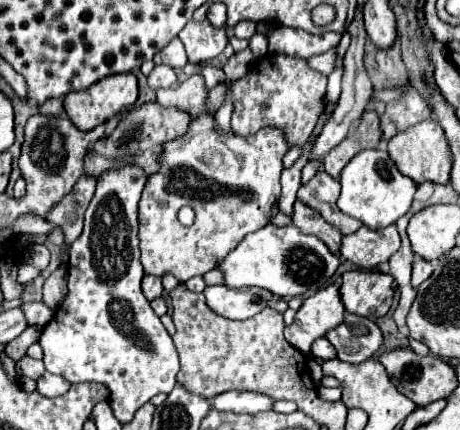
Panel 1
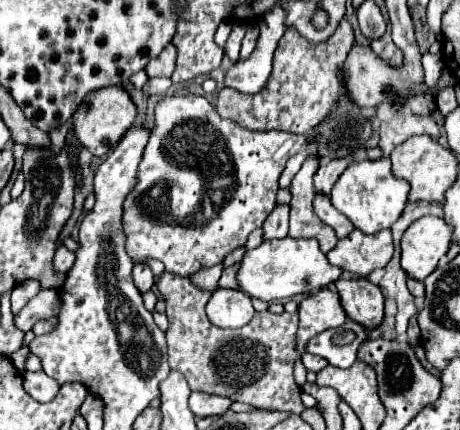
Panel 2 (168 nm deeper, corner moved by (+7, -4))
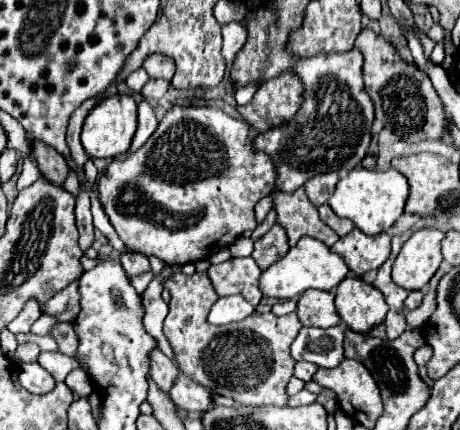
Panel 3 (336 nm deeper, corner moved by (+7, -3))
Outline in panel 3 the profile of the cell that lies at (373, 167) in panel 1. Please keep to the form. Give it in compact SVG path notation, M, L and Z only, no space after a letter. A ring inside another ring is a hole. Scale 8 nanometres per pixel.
M354 168L348 176L344 176L328 200L330 208L336 216L352 220L360 230L366 234L380 234L386 232L404 212L404 202L408 198L408 180L390 168L388 172L378 170L366 170L366 168Z

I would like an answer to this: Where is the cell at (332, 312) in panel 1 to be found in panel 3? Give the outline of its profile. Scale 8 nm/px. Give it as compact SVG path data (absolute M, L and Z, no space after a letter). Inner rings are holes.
M308 290L298 298L296 314L304 326L328 328L340 322L340 316L334 306L334 292Z

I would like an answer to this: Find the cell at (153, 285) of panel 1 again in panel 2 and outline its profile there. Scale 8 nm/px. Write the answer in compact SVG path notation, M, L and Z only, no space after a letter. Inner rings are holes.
M136 263L134 269L132 269L132 275L134 275L134 285L138 287L140 293L146 293L152 289L154 285L154 275L150 271L148 265L142 265L142 263Z

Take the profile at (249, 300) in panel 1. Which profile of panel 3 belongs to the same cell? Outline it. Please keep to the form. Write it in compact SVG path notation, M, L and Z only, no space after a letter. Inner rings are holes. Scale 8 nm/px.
M226 296L216 300L216 304L210 310L208 322L218 326L232 324L248 318L252 312L254 312L254 306L248 300L244 300L244 296Z

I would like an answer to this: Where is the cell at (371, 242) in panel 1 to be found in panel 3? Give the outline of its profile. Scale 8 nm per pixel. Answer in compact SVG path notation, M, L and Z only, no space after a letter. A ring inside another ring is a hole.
M354 228L346 236L342 236L330 250L344 256L344 262L348 264L348 268L356 276L362 276L368 270L380 268L388 260L390 236L386 232L368 236L362 230Z

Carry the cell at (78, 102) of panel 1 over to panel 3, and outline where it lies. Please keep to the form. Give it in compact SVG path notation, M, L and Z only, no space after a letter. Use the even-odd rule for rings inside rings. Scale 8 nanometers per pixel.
M112 94L106 96L86 118L82 128L82 146L92 158L116 158L128 152L134 132L138 128L136 102L128 94Z

